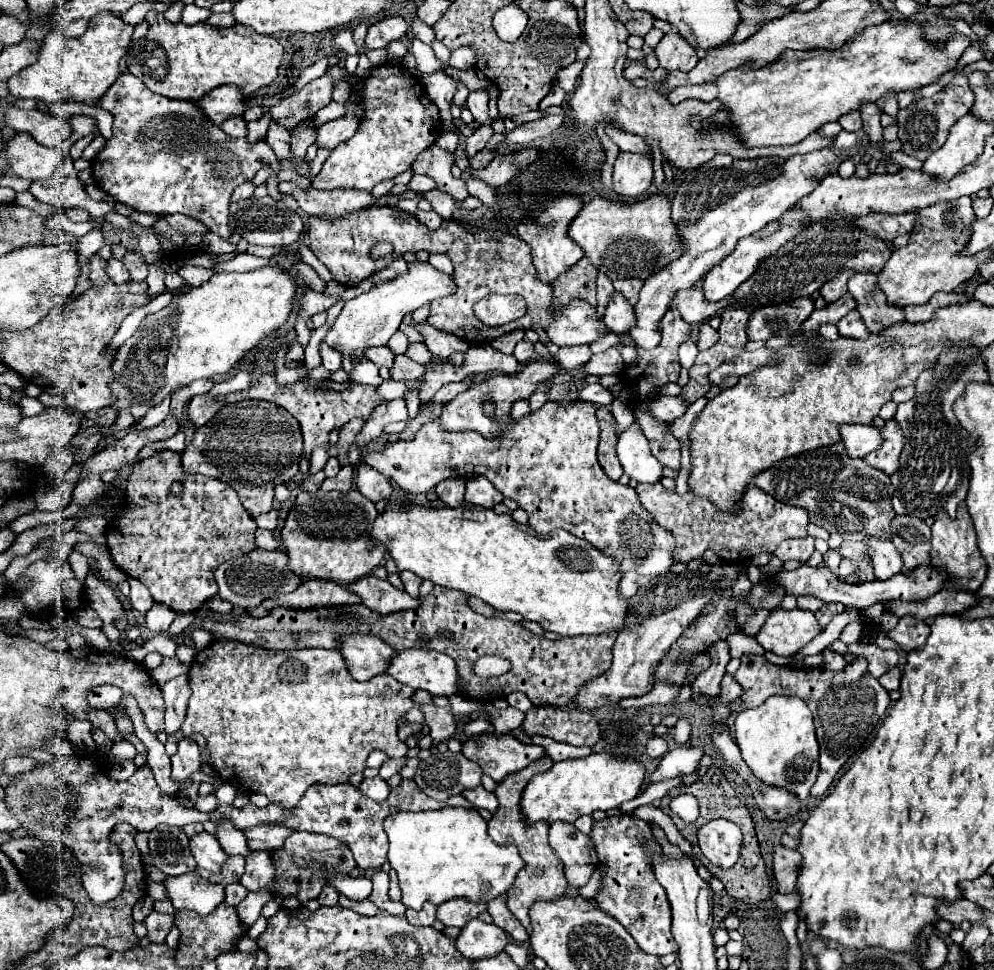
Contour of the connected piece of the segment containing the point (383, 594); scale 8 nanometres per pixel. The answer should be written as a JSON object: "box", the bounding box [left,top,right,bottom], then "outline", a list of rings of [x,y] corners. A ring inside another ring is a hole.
{"box":[347,575,419,615],"outline":[[[365,575],[347,589],[361,597],[361,603],[379,615],[389,615],[395,611],[407,611],[419,605],[419,599],[407,597],[405,591],[395,589],[389,581],[381,581],[375,575]]]}

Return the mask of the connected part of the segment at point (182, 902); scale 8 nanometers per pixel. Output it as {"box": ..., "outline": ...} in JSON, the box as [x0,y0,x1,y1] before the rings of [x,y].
{"box":[163,871,225,915],"outline":[[[195,871],[179,877],[167,877],[163,885],[175,909],[191,909],[199,915],[209,915],[225,899],[223,885],[213,885],[201,879]]]}

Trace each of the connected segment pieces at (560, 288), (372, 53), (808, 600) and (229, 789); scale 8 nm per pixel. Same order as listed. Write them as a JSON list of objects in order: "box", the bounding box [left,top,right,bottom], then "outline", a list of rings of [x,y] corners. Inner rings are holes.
[{"box":[551,257,597,307],"outline":[[[583,257],[551,283],[553,305],[563,307],[571,299],[583,299],[595,307],[597,305],[595,279],[597,279],[597,269],[593,269],[591,261]]]},{"box":[363,45,387,66],"outline":[[[363,45],[365,55],[371,62],[373,66],[383,65],[387,61],[387,51],[386,49],[376,49],[376,50],[368,50],[365,45]]]},{"box":[797,596,825,613],"outline":[[[801,596],[797,599],[797,607],[804,610],[810,610],[814,613],[817,613],[819,609],[821,609],[821,605],[823,605],[825,601],[821,601],[821,599],[817,599],[817,597],[813,596]]]},{"box":[215,783,237,804],"outline":[[[224,783],[215,792],[215,796],[219,804],[233,804],[234,799],[237,794],[237,790],[233,785],[229,783]]]}]

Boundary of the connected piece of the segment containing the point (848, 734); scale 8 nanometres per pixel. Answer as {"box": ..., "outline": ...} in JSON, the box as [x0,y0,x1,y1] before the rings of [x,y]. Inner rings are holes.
{"box":[729,655,889,797],"outline":[[[743,655],[741,667],[733,675],[743,687],[743,695],[739,701],[729,705],[731,713],[741,713],[745,709],[759,707],[767,697],[773,695],[795,695],[807,703],[813,713],[817,741],[821,747],[819,755],[819,775],[815,785],[811,787],[813,797],[821,797],[829,791],[835,781],[839,769],[847,763],[851,755],[855,755],[863,743],[867,741],[867,733],[871,733],[877,723],[887,715],[889,709],[889,693],[881,687],[881,683],[867,671],[867,661],[863,657],[855,657],[845,665],[841,673],[829,671],[825,667],[777,667],[771,665],[765,657],[759,655]]]}

